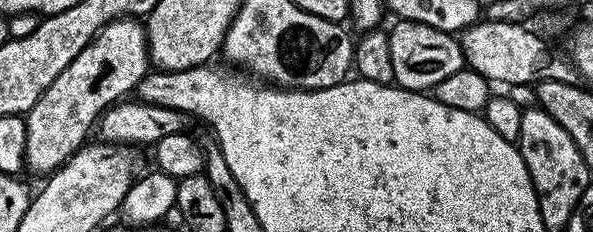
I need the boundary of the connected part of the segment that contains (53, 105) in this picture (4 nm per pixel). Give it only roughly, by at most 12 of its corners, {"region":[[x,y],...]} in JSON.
{"region":[[137,19],[105,24],[25,113],[49,174],[151,67]]}

